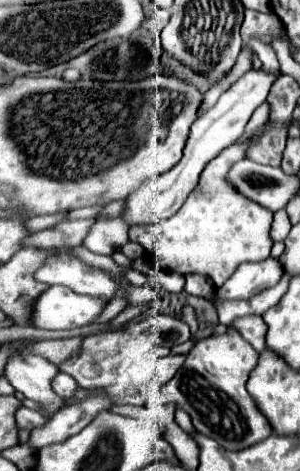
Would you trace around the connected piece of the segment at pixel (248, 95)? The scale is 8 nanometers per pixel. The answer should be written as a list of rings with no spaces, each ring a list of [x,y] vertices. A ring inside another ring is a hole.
[[[252,69],[248,71],[244,77],[240,77],[218,101],[212,109],[208,109],[206,113],[202,113],[198,117],[198,121],[192,125],[186,149],[184,149],[184,157],[180,159],[178,165],[174,165],[170,171],[158,175],[152,181],[142,183],[126,201],[126,209],[124,209],[124,219],[128,221],[128,225],[144,225],[144,223],[156,223],[162,219],[172,217],[186,201],[186,197],[194,191],[196,183],[198,183],[198,175],[202,173],[202,167],[206,167],[208,161],[212,161],[220,151],[224,151],[228,145],[232,145],[242,133],[246,123],[250,121],[252,113],[256,111],[258,105],[262,105],[270,93],[272,83],[280,77],[282,73],[268,73],[264,69]]]

